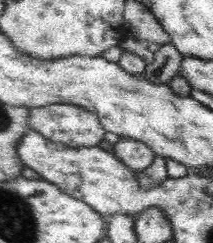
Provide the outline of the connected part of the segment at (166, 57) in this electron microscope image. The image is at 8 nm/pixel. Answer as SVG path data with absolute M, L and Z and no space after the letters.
M172 44L161 46L154 54L152 63L147 64L145 79L151 84L168 84L179 73L181 53Z

